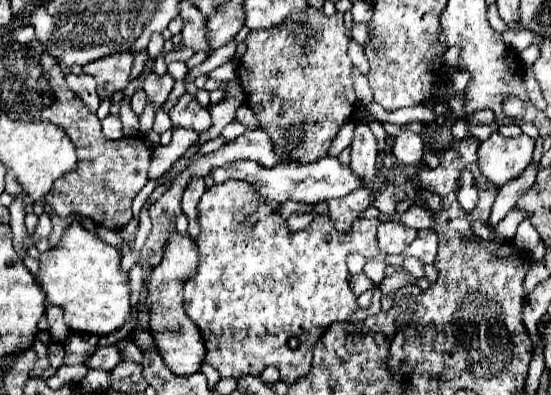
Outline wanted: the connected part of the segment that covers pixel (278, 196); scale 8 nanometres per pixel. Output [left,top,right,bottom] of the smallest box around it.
[208,156,362,204]

